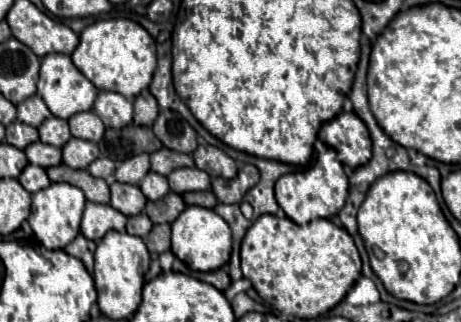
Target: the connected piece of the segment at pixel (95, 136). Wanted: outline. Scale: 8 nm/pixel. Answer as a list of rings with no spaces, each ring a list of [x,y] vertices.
[[[93,111],[75,113],[73,117],[69,117],[69,127],[71,127],[73,137],[81,137],[93,143],[97,143],[105,133],[103,121]]]

